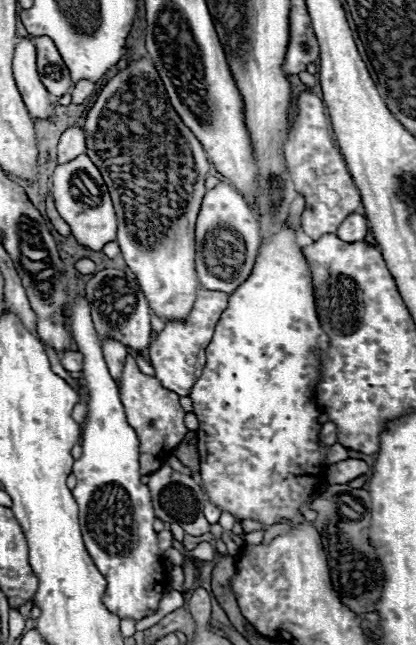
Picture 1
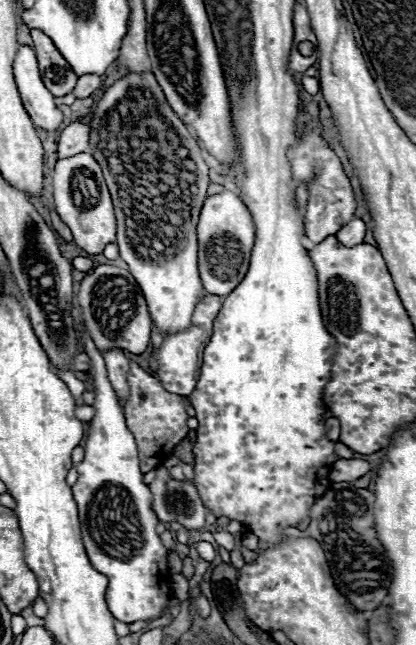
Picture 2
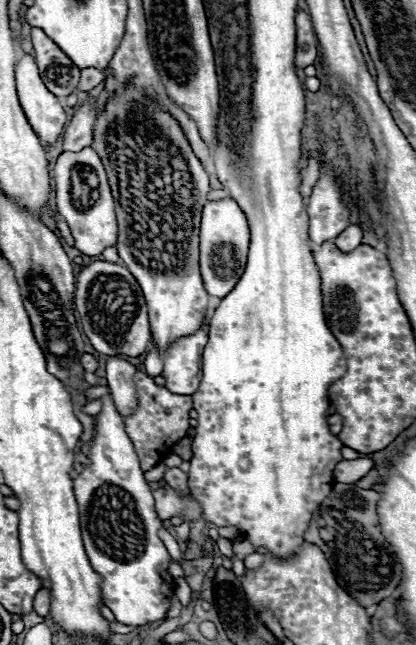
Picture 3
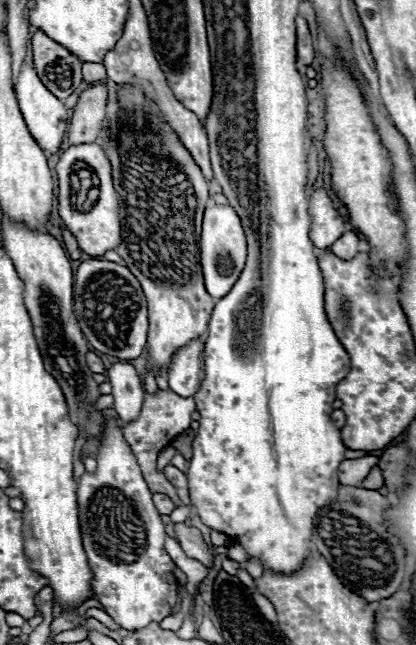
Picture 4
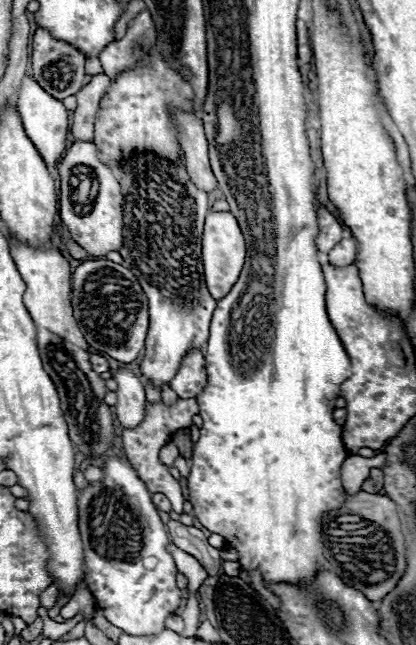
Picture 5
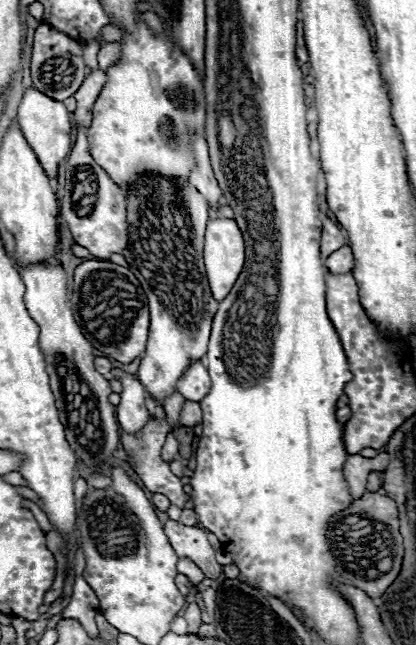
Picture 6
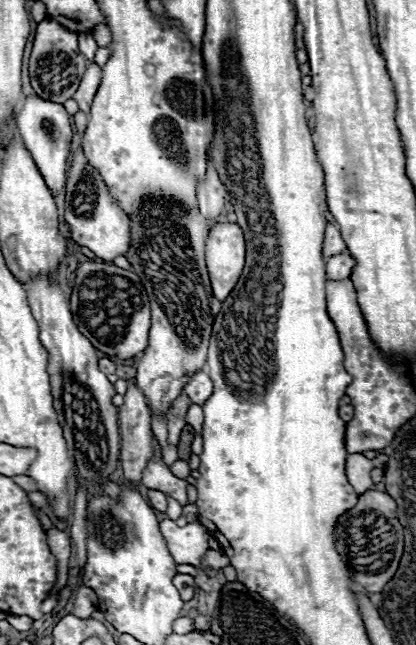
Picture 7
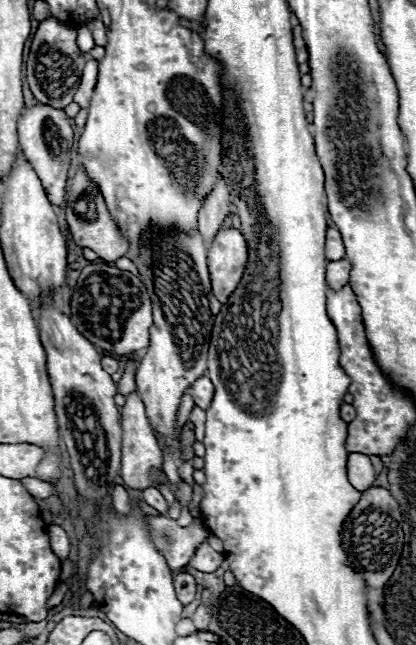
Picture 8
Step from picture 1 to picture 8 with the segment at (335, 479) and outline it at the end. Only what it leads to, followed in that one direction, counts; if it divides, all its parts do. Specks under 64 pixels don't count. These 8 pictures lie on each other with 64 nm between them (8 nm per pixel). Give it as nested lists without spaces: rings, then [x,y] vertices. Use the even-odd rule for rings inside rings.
[[[358,452],[348,454],[348,480],[360,492],[364,492],[366,488],[372,486],[376,476],[374,476],[372,462],[368,460],[366,454],[358,454]]]

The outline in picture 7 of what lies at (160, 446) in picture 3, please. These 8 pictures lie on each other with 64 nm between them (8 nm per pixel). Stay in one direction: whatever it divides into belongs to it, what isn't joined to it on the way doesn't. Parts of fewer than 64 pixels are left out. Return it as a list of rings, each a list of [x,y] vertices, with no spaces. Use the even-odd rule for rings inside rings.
[[[190,404],[188,412],[186,412],[186,424],[190,424],[190,426],[200,434],[200,432],[202,432],[202,422],[204,422],[202,406],[198,406],[198,404]],[[154,438],[154,456],[148,460],[144,474],[142,474],[142,484],[150,490],[160,490],[166,496],[172,496],[174,500],[178,500],[182,506],[186,506],[186,486],[188,482],[182,478],[176,478],[168,466],[162,460],[162,448],[158,444],[158,440]]]

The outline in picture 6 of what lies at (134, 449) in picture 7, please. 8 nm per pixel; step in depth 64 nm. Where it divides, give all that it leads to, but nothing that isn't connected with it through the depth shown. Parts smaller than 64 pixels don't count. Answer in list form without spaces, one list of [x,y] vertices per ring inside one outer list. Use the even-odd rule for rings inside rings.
[[[122,376],[120,382],[122,382],[122,392],[120,392],[120,404],[116,406],[120,428],[124,432],[138,432],[150,418],[144,404],[146,390],[138,378]]]

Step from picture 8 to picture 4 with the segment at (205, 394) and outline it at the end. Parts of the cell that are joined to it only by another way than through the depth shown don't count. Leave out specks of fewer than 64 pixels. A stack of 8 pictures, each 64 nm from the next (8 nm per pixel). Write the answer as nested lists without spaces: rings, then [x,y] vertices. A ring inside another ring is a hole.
[[[196,338],[176,350],[168,366],[168,386],[178,396],[194,396],[204,380],[204,340]]]

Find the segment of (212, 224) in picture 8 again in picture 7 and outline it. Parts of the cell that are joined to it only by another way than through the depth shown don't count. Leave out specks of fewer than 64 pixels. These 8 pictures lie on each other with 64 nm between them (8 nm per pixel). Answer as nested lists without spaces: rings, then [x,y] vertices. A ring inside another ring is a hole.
[[[206,164],[206,174],[204,178],[196,184],[198,190],[198,200],[200,200],[200,210],[202,214],[210,220],[208,226],[216,224],[216,216],[224,212],[224,198],[226,198],[226,190],[222,186],[222,182],[218,180],[216,170],[212,168],[212,164]]]

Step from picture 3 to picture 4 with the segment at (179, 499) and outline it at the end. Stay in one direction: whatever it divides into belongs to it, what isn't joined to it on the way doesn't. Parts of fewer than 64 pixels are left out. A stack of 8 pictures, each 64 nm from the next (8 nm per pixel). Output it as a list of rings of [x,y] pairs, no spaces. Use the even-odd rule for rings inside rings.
[[[160,492],[154,494],[154,504],[156,504],[156,508],[158,508],[158,512],[162,516],[170,516],[172,510],[176,508],[176,504],[172,502],[172,498],[168,494],[160,494]]]

